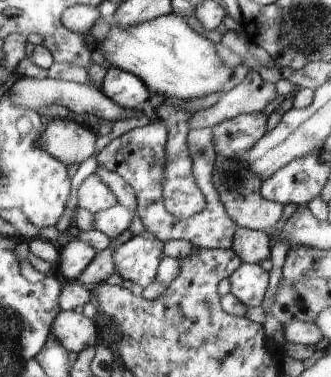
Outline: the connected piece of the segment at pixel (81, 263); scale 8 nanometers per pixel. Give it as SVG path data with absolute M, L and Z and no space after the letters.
M71 240L58 248L59 259L56 265L62 273L63 280L76 280L94 259L96 252L90 243Z

